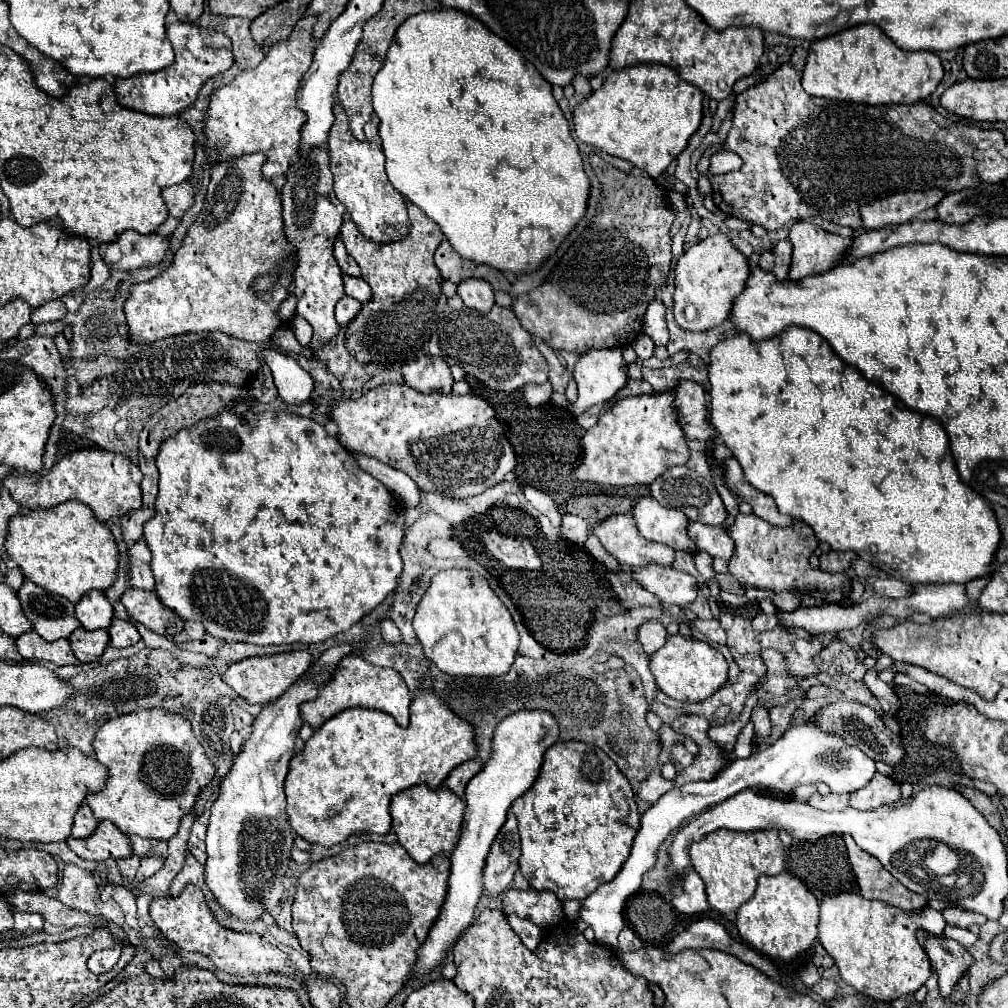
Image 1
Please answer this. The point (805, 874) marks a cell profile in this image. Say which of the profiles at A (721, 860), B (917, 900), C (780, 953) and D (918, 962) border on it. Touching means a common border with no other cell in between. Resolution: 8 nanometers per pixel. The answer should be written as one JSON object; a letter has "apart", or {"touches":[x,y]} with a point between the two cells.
{"A":{"touches":[784,860]},"B":{"touches":[847,856]},"C":{"touches":[803,883]},"D":{"touches":[835,894]}}

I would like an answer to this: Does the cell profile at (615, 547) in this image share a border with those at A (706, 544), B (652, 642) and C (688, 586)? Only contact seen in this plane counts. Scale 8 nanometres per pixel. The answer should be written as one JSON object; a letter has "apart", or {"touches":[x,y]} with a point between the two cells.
{"A":"apart","B":"apart","C":{"touches":[652,562]}}

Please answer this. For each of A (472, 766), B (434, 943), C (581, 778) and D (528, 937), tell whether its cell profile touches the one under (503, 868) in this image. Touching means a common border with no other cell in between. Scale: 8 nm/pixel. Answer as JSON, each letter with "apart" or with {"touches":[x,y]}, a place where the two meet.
{"A":"apart","B":{"touches":[488,853]},"C":{"touches":[518,836]},"D":"apart"}

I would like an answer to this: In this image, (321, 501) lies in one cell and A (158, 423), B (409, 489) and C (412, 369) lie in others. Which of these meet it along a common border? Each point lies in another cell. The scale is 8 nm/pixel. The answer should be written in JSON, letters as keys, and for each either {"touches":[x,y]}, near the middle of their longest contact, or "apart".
{"A":{"touches":[157,466]},"B":{"touches":[376,478]},"C":"apart"}

